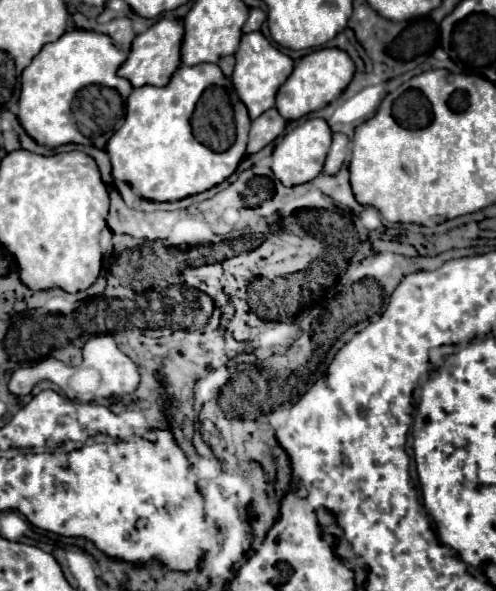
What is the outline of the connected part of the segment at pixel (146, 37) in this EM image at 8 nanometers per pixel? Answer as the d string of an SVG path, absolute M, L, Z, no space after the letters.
M160 18L156 24L152 24L146 32L138 34L132 42L132 52L124 66L120 66L118 74L134 88L152 84L152 86L166 86L174 74L174 70L180 66L180 46L182 46L182 36L184 36L184 26L180 20L168 20Z

